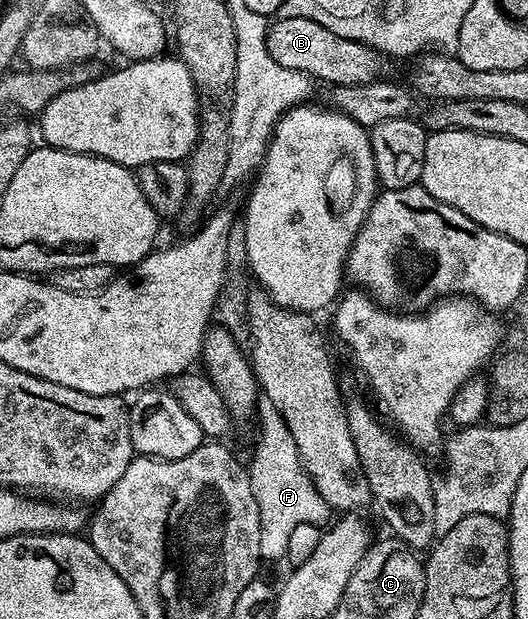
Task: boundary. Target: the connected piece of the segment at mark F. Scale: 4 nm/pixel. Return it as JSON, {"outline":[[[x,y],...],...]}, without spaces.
{"outline":[[[264,395],[257,400],[256,419],[257,441],[247,470],[252,493],[255,495],[255,501],[259,503],[260,555],[266,562],[281,561],[285,559],[292,530],[300,523],[322,526],[323,521],[331,515],[331,508],[323,501],[302,465],[295,437],[291,437],[291,431],[283,421],[282,414]]]}

